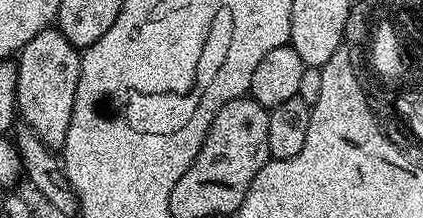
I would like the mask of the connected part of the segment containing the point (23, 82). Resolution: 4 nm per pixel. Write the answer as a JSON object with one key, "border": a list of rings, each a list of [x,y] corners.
{"border":[[[58,27],[41,30],[17,54],[18,116],[23,116],[22,124],[53,151],[62,150],[65,135],[69,135],[69,119],[73,119],[73,99],[81,75],[80,56],[80,50],[65,39]]]}

